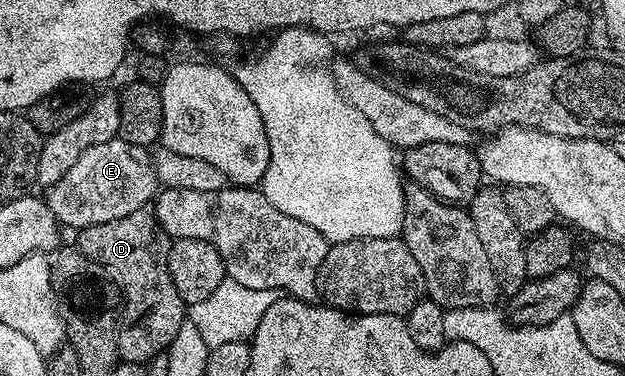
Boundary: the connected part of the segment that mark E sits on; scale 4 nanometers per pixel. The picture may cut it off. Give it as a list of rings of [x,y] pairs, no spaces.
[[[118,137],[105,144],[93,144],[93,148],[81,152],[81,160],[77,160],[77,164],[73,164],[73,168],[69,168],[69,172],[65,172],[65,176],[46,191],[45,201],[60,227],[72,226],[72,231],[78,232],[87,226],[128,218],[133,212],[144,209],[156,194],[157,179],[152,155],[144,147],[134,146]]]

